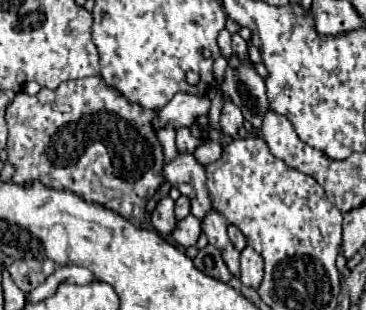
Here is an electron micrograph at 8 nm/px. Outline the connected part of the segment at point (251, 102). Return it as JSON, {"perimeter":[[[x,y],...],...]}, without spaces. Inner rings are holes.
{"perimeter":[[[233,55],[227,65],[225,81],[221,83],[221,89],[243,111],[243,117],[253,125],[253,129],[259,131],[263,115],[269,109],[269,103],[265,97],[265,83],[255,73],[253,65],[239,61]]]}

